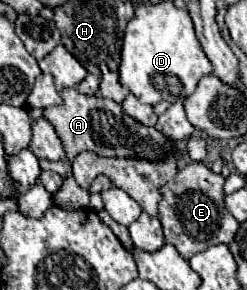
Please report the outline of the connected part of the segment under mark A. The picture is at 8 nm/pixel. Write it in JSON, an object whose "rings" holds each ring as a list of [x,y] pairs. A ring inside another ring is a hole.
{"rings":[[[62,89],[60,97],[64,99],[62,105],[46,107],[44,119],[52,123],[56,129],[64,151],[66,161],[74,161],[80,151],[94,151],[106,157],[142,157],[142,159],[160,159],[170,149],[170,139],[164,137],[154,127],[146,127],[126,115],[126,125],[122,125],[122,107],[110,99],[96,97],[96,95],[82,95],[76,89]],[[112,127],[112,129],[110,129]],[[142,141],[142,143],[140,143]]]}

